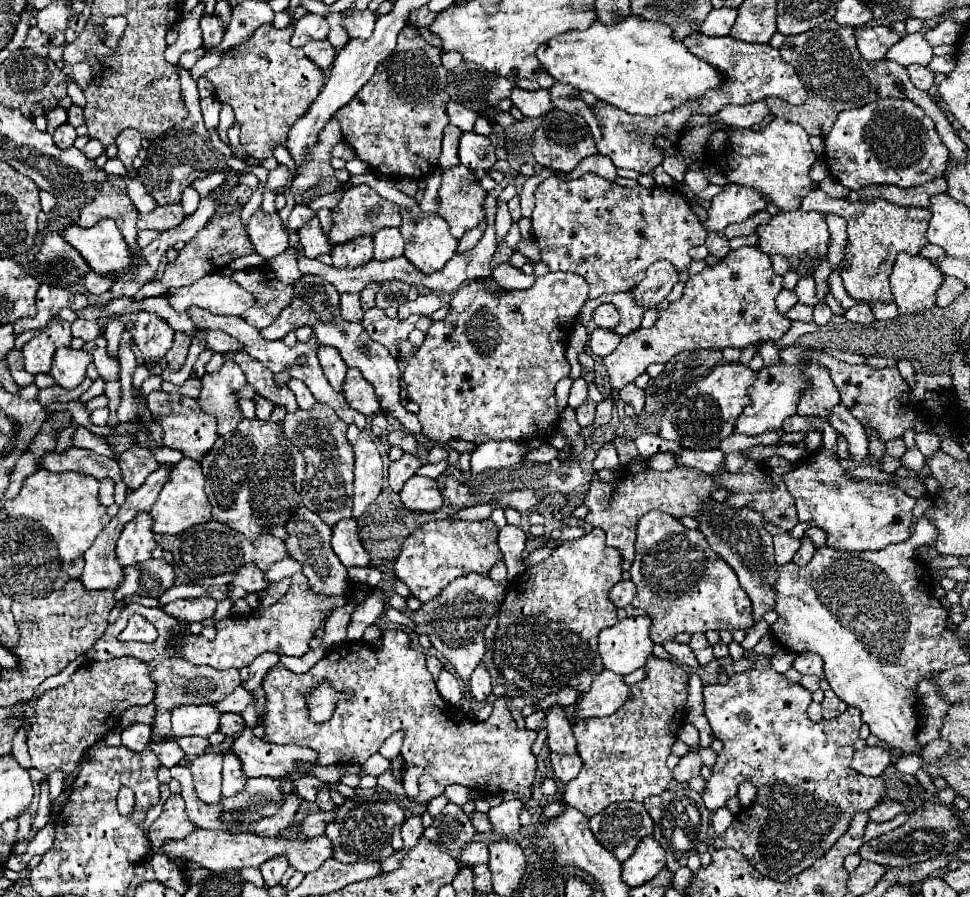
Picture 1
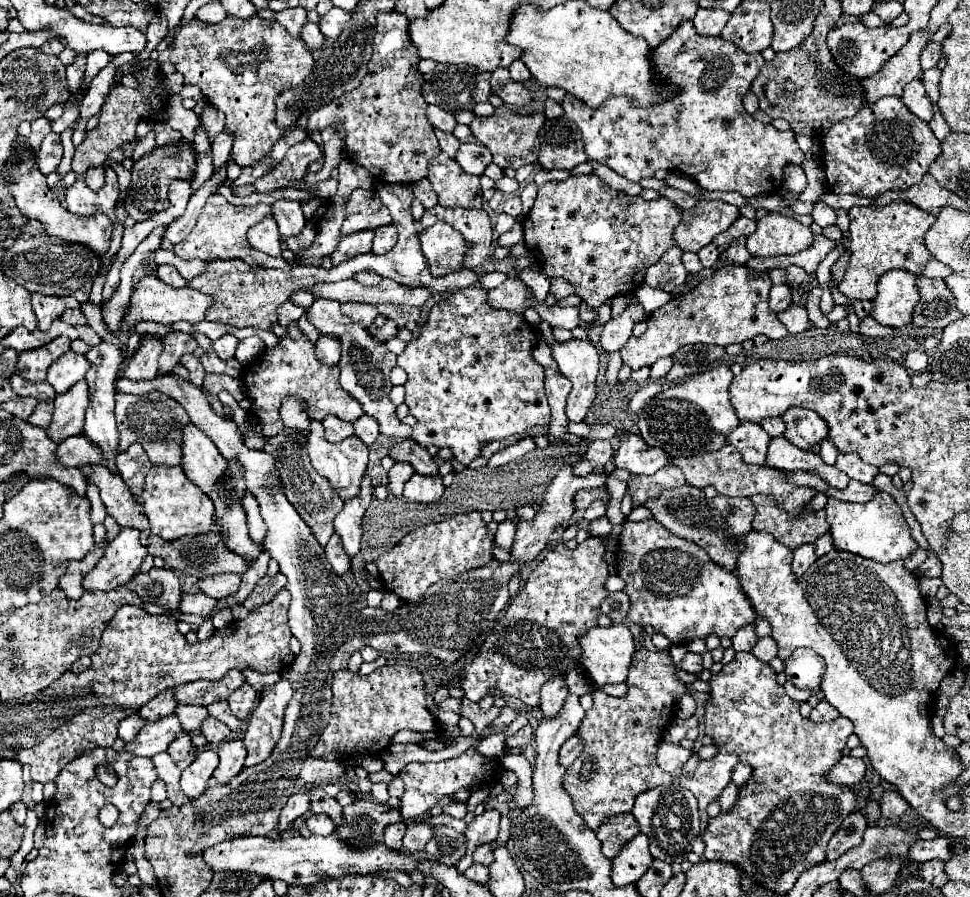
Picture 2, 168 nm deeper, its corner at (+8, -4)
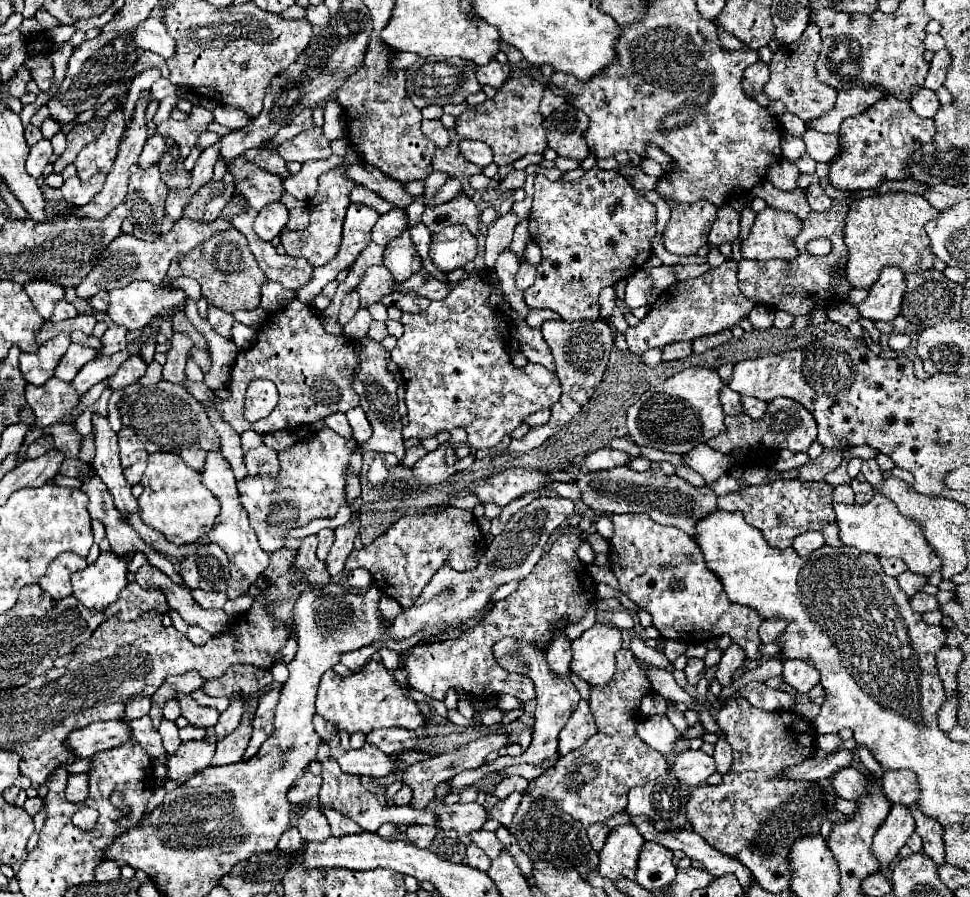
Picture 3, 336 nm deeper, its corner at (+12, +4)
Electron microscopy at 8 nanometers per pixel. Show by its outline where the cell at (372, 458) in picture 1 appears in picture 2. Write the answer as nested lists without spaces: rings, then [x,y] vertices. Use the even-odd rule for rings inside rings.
[[[363,477],[361,481],[361,491],[355,499],[347,501],[343,511],[335,517],[335,533],[341,537],[343,549],[347,555],[351,555],[351,559],[359,553],[361,549],[361,517],[365,513],[365,509],[371,505],[371,497],[373,497],[373,487],[369,477]]]

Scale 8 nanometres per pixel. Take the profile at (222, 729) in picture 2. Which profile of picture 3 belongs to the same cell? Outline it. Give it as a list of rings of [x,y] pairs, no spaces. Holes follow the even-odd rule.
[[[177,695],[177,701],[181,705],[181,715],[195,727],[203,727],[203,729],[211,729],[217,725],[219,719],[219,711],[213,707],[201,707],[197,705],[191,695]]]

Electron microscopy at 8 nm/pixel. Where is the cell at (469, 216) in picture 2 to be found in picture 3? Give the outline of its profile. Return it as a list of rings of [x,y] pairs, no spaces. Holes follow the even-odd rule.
[[[459,193],[455,199],[435,205],[435,207],[425,207],[423,211],[423,223],[431,233],[437,233],[449,225],[465,225],[469,231],[473,231],[475,237],[479,237],[479,211],[477,205],[471,197],[465,193]]]

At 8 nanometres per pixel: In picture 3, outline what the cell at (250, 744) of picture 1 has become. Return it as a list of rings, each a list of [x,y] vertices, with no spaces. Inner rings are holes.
[[[365,743],[361,749],[333,749],[331,757],[339,763],[339,767],[345,773],[353,775],[371,775],[371,777],[383,777],[395,769],[395,759],[379,751],[375,745]]]

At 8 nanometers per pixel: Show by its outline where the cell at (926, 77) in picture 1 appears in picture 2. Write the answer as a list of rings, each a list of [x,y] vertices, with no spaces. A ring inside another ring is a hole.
[[[913,79],[911,83],[905,85],[905,93],[901,97],[905,107],[919,119],[931,121],[933,119],[933,103],[929,101],[929,95],[921,83],[921,79]]]

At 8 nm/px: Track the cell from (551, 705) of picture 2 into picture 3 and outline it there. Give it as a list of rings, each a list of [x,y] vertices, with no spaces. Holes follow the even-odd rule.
[[[553,631],[553,643],[547,647],[547,663],[553,675],[567,677],[571,665],[571,643],[563,631]]]

